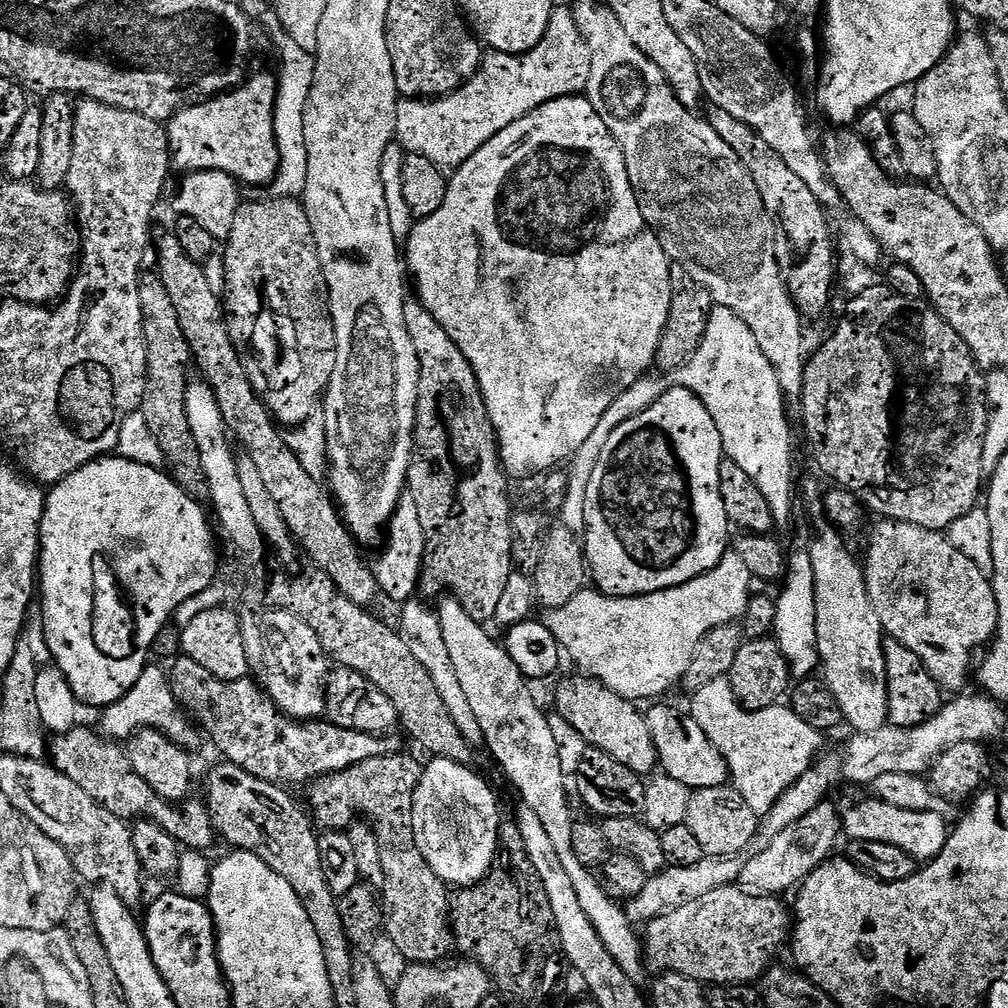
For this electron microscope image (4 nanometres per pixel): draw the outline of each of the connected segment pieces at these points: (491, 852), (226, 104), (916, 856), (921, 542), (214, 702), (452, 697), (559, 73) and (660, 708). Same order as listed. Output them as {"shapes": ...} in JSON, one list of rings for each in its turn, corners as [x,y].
{"shapes":[[[[429,759],[423,765],[414,794],[412,825],[422,858],[444,884],[459,890],[478,885],[498,860],[500,804],[482,777],[466,764]]],[[[270,73],[251,75],[247,77],[245,81],[237,88],[232,89],[229,92],[225,92],[221,96],[213,97],[211,100],[203,101],[199,104],[189,104],[187,108],[183,108],[182,111],[177,112],[171,120],[167,121],[166,131],[168,134],[168,147],[172,153],[172,163],[178,169],[181,168],[181,173],[187,174],[189,172],[202,172],[205,174],[211,174],[214,171],[224,171],[233,176],[237,181],[240,181],[243,185],[250,184],[252,186],[269,185],[277,174],[279,168],[279,154],[278,148],[275,143],[275,132],[273,115],[275,114],[275,100],[277,98],[277,79]]],[[[869,798],[856,804],[842,816],[842,828],[849,832],[852,840],[880,842],[902,850],[917,862],[931,862],[940,853],[942,835],[940,836],[941,816],[936,812],[911,812],[898,810],[898,806],[885,804],[883,800]]],[[[881,519],[876,523],[880,524],[874,525],[872,533],[868,536],[868,553],[865,554],[864,558],[862,557],[862,567],[864,569],[864,588],[868,591],[870,602],[878,614],[878,622],[884,627],[885,633],[887,633],[891,639],[902,642],[902,646],[906,646],[906,650],[914,650],[914,654],[918,654],[918,658],[922,658],[922,666],[926,666],[926,670],[932,675],[934,682],[940,685],[941,689],[947,690],[949,693],[952,691],[952,694],[959,693],[961,689],[963,689],[960,687],[967,682],[968,675],[970,675],[971,672],[973,675],[974,660],[972,664],[972,655],[974,655],[980,647],[983,649],[996,634],[996,627],[998,626],[998,606],[996,605],[996,595],[992,589],[991,579],[989,579],[985,571],[981,570],[966,554],[956,549],[944,532],[931,532],[922,526],[903,524],[897,520]]],[[[179,655],[170,668],[172,692],[187,715],[225,756],[228,764],[236,764],[251,776],[271,784],[307,786],[312,781],[358,766],[370,758],[390,756],[397,751],[396,744],[387,735],[343,729],[327,719],[301,722],[284,715],[272,697],[252,678],[219,680],[192,658]]],[[[413,598],[401,605],[400,622],[396,624],[397,632],[402,638],[402,642],[413,652],[414,658],[426,667],[426,672],[433,679],[434,686],[437,687],[438,694],[441,695],[442,702],[445,703],[450,718],[454,721],[454,726],[461,731],[466,742],[473,748],[483,747],[485,743],[482,726],[479,725],[478,718],[475,717],[474,710],[471,709],[470,702],[463,693],[462,686],[459,685],[458,674],[455,673],[449,650],[442,637],[439,615],[418,601],[419,599]]],[[[569,7],[553,9],[550,22],[547,24],[546,34],[543,35],[542,42],[538,46],[532,48],[530,51],[522,55],[510,55],[508,52],[493,52],[491,50],[483,53],[480,61],[480,66],[476,73],[470,77],[465,83],[461,84],[455,92],[449,92],[446,96],[439,98],[404,98],[396,105],[396,134],[395,139],[404,149],[405,153],[412,153],[414,155],[421,155],[422,158],[428,158],[434,166],[441,169],[445,174],[451,174],[456,169],[462,166],[462,162],[466,162],[471,158],[475,152],[482,150],[482,146],[486,142],[490,142],[490,138],[494,138],[494,134],[498,134],[502,130],[506,130],[506,126],[510,126],[514,122],[518,122],[518,118],[522,118],[526,114],[530,114],[534,110],[538,110],[538,106],[542,106],[551,100],[558,98],[566,98],[567,96],[579,96],[587,89],[590,78],[590,54],[588,44],[585,42],[580,28],[573,17],[572,11]]],[[[656,702],[647,709],[646,719],[650,726],[650,738],[656,747],[659,767],[663,775],[682,782],[682,786],[698,788],[722,788],[729,783],[729,771],[722,753],[711,744],[710,738],[691,715],[679,716],[672,708]]]]}

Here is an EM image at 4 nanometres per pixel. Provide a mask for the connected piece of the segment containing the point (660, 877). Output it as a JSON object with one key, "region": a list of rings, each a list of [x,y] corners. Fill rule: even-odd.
{"region":[[[705,855],[704,859],[694,866],[665,867],[664,871],[649,875],[646,886],[642,886],[642,894],[627,901],[628,918],[633,925],[640,926],[654,918],[662,918],[678,910],[678,906],[698,902],[698,898],[703,898],[704,895],[714,890],[722,890],[735,885],[740,879],[740,866],[741,861],[736,858]]]}

